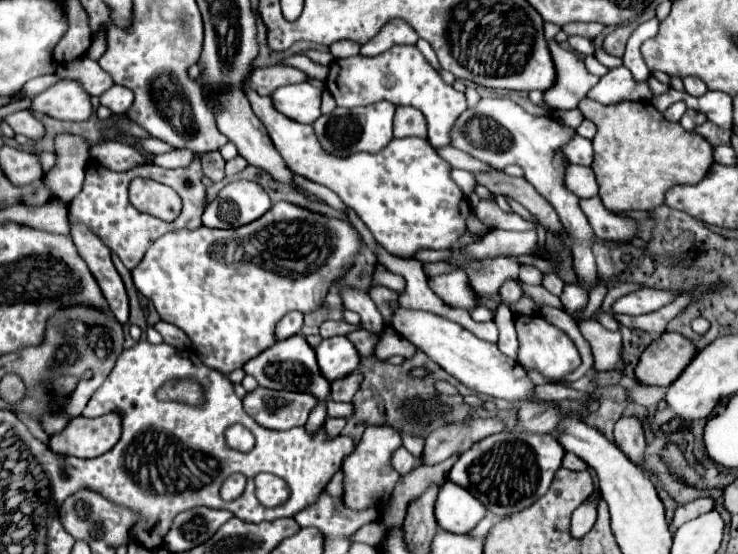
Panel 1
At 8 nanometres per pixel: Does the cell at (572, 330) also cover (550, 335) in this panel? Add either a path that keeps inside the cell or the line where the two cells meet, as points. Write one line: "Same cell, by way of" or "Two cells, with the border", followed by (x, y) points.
Two cells, with the border (538, 313), (546, 322), (563, 330), (579, 350), (582, 365), (575, 372), (572, 372), (572, 375), (569, 375), (564, 382)

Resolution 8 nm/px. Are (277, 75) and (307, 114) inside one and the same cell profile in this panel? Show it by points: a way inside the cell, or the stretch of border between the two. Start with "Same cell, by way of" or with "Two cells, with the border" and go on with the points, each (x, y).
Two cells, with the border (269, 96), (272, 95), (278, 88), (281, 88), (282, 86), (291, 86), (292, 84), (301, 84), (306, 83), (308, 81)

